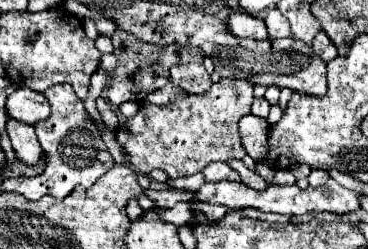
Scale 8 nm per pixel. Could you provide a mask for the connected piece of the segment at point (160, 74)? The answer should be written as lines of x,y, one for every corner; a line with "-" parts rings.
117,28
115,34
113,34
113,46
115,46
115,52
113,52
113,54
117,56
117,68
113,70
111,80
109,80
109,84
107,84
107,100
109,100
111,104
115,104
115,106
119,106
119,104
123,104
123,102
141,102
149,92
155,92
157,88
163,88
163,86
169,82
169,68
181,58
181,55
200,55
199,48
177,48
177,50
173,50
171,46
145,44
145,42
141,42
139,38
135,38
133,34
129,34
129,32
121,30
121,28

